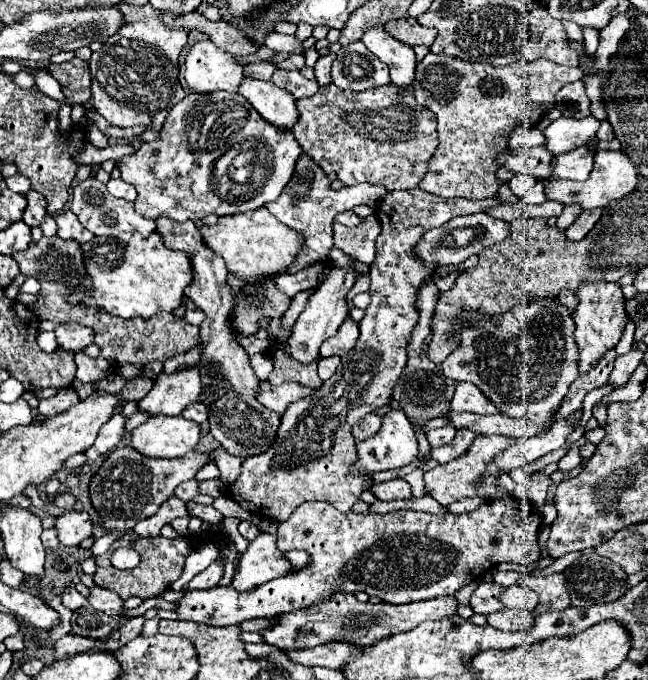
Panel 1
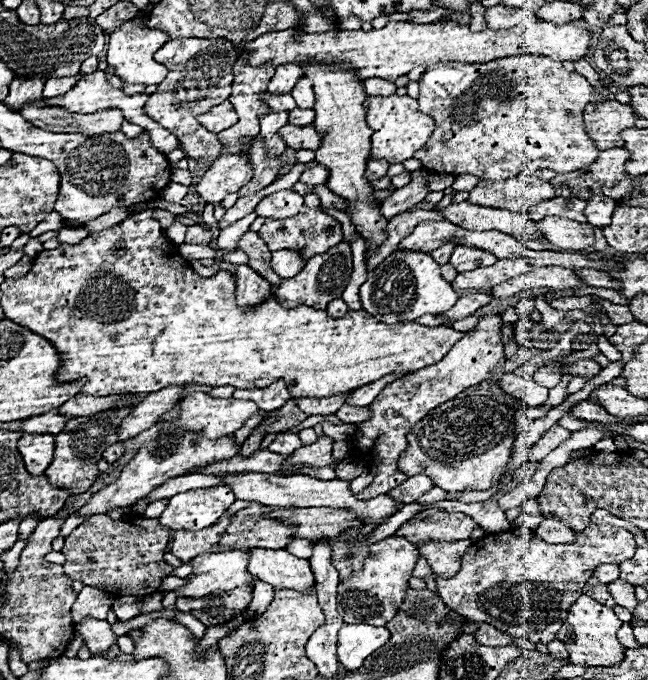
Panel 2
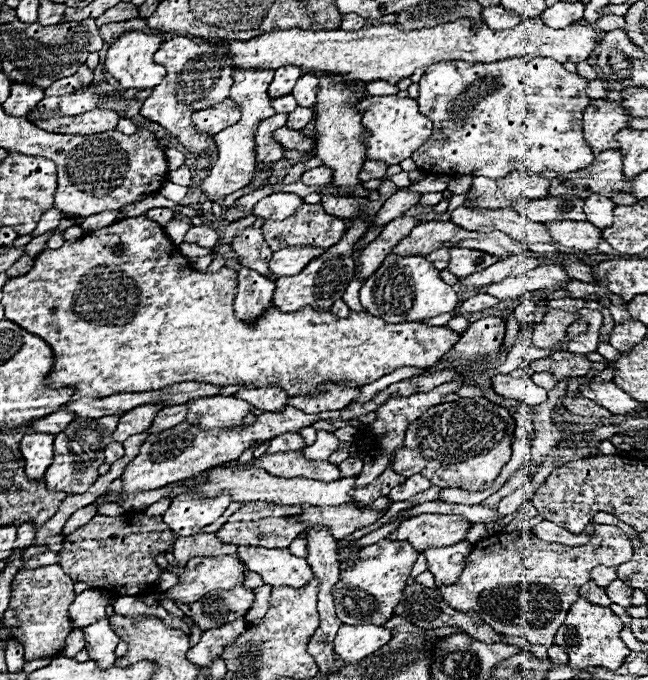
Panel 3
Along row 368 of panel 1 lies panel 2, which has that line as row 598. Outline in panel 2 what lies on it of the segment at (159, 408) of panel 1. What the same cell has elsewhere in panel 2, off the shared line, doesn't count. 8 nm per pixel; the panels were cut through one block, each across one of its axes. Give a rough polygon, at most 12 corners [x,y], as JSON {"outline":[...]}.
{"outline":[[242,550],[192,558],[188,584],[174,590],[196,600],[252,580]]}

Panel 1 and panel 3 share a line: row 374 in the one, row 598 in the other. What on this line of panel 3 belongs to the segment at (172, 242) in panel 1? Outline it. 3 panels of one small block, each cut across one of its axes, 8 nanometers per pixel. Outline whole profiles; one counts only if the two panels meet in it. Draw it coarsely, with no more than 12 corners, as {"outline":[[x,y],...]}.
{"outline":[[236,586],[180,606],[204,632],[222,628],[254,606]]}

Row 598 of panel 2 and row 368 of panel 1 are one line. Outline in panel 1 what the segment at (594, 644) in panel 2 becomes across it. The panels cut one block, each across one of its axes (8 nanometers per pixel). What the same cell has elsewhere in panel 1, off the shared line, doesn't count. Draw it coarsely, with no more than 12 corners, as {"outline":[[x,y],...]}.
{"outline":[[584,282],[578,296],[578,372],[588,374],[622,338],[618,284]]}

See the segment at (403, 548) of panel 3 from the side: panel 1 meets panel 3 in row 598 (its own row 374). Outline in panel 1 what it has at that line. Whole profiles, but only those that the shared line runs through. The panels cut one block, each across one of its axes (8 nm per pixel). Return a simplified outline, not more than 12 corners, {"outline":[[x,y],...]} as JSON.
{"outline":[[388,192],[356,346],[226,496],[284,522],[302,502],[348,512],[356,420],[390,402],[434,266],[424,230],[488,200]]}

